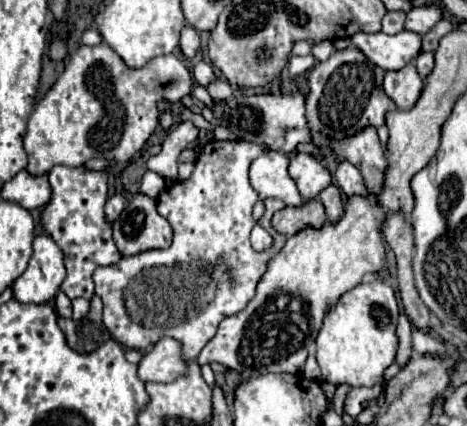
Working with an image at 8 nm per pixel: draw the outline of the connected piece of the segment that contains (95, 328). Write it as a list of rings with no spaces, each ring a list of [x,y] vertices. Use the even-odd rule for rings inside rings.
[[[93,300],[91,310],[83,320],[59,318],[59,328],[65,332],[69,346],[79,354],[93,352],[111,338],[101,322],[101,306],[93,306]]]

